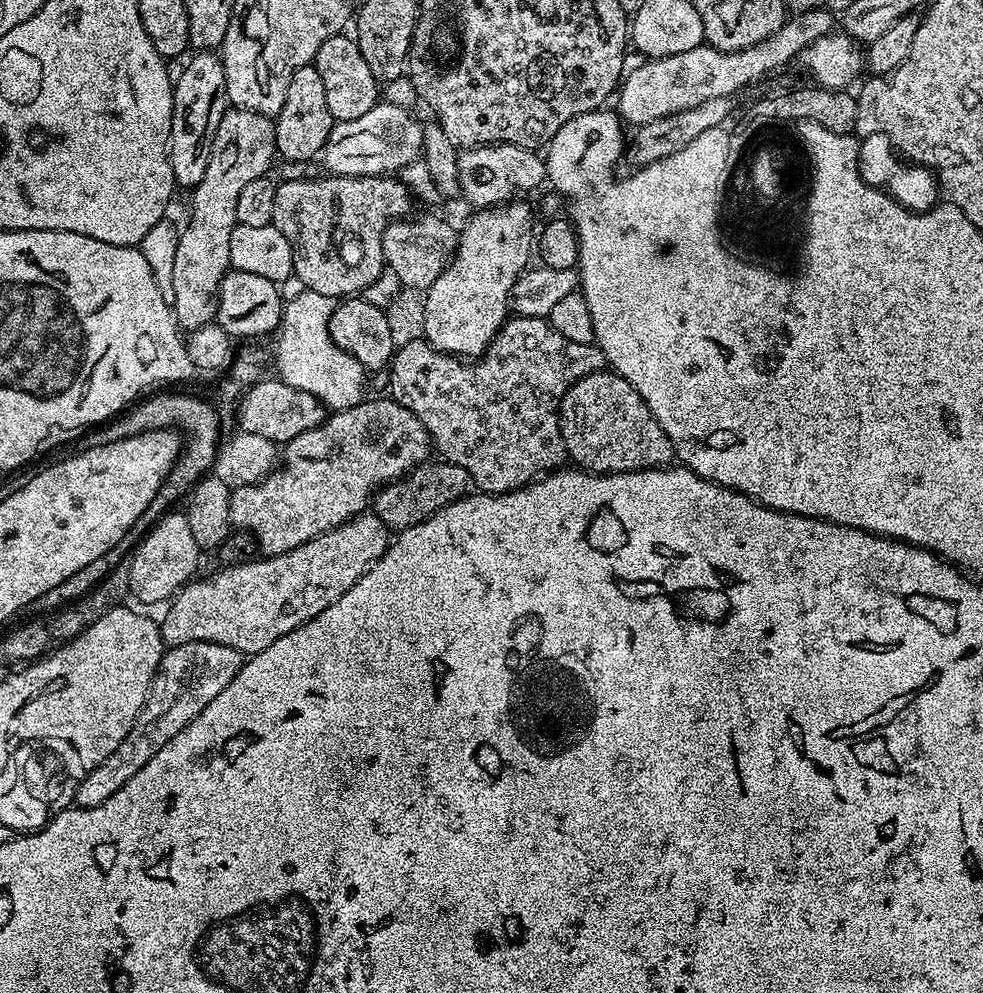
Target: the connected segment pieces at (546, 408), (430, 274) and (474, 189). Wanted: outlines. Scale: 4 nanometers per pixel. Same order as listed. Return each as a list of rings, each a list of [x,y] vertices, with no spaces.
[[[516,314],[505,320],[504,325],[500,327],[498,334],[492,339],[483,356],[473,359],[471,362],[465,362],[459,356],[450,356],[447,352],[439,352],[435,346],[421,338],[414,342],[401,344],[393,351],[386,375],[388,375],[388,388],[392,391],[389,392],[391,399],[397,400],[402,406],[406,406],[406,410],[410,410],[416,415],[418,422],[422,422],[422,426],[434,441],[435,451],[448,463],[462,466],[462,470],[468,472],[469,477],[474,481],[475,487],[477,484],[477,489],[480,492],[491,492],[493,496],[497,496],[503,492],[515,492],[517,488],[531,484],[541,474],[559,469],[565,463],[564,443],[560,440],[560,403],[562,398],[574,382],[578,382],[586,374],[601,371],[605,364],[602,350],[597,348],[595,343],[570,342],[570,338],[558,334],[558,330],[554,330],[545,317],[524,317]]]
[[[422,216],[416,220],[413,218],[402,218],[389,224],[388,229],[383,232],[383,256],[385,265],[397,280],[404,284],[405,289],[422,292],[428,289],[455,256],[456,246],[459,240],[457,229],[452,228],[444,219],[438,216]]]
[[[513,144],[476,145],[463,149],[457,160],[460,194],[475,209],[507,203],[520,192],[528,192],[547,179],[547,163],[537,151]]]

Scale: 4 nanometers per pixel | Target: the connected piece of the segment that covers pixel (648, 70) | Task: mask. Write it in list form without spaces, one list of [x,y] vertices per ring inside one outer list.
[[[817,6],[808,12],[801,12],[785,19],[784,25],[770,38],[737,52],[723,52],[707,43],[702,43],[694,50],[685,50],[683,54],[670,54],[657,60],[645,59],[633,72],[627,73],[623,77],[618,89],[618,97],[620,96],[618,115],[625,125],[643,126],[646,122],[654,122],[658,118],[666,118],[670,114],[678,114],[682,110],[690,110],[690,106],[698,106],[698,102],[707,102],[710,98],[733,97],[734,92],[742,91],[747,84],[752,84],[755,80],[760,80],[763,76],[778,71],[792,59],[795,61],[816,39],[831,33],[834,28],[832,19],[834,19],[833,13],[828,8]]]

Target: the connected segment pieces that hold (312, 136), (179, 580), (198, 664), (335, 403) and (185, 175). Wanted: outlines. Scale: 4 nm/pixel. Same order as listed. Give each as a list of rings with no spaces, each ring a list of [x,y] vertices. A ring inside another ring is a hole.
[[[312,64],[294,70],[290,86],[286,90],[286,102],[274,117],[276,125],[276,151],[285,160],[310,159],[319,157],[328,141],[333,126],[332,115],[326,107],[326,94],[322,87],[322,77]]]
[[[176,511],[159,517],[149,527],[153,528],[149,530],[148,537],[137,546],[136,552],[131,553],[128,591],[133,601],[136,599],[144,604],[163,605],[197,575],[196,563],[202,556],[202,550],[194,542],[187,515],[183,511]]]
[[[209,640],[186,642],[177,648],[168,648],[160,660],[146,702],[130,734],[122,738],[122,746],[118,746],[118,750],[114,750],[106,762],[87,769],[83,773],[85,776],[79,777],[75,807],[102,806],[110,794],[118,794],[118,790],[122,790],[122,786],[126,786],[126,782],[130,782],[130,778],[134,778],[134,774],[138,774],[138,770],[142,770],[142,766],[146,766],[146,762],[150,762],[150,758],[154,758],[154,754],[158,754],[158,750],[162,750],[162,746],[166,746],[166,742],[178,734],[178,730],[198,718],[198,714],[206,710],[206,705],[217,694],[222,694],[226,686],[230,686],[234,674],[238,674],[244,662],[245,657],[238,650]]]
[[[308,289],[300,290],[300,293],[289,301],[287,299],[281,309],[280,327],[276,334],[278,344],[276,346],[276,356],[274,352],[274,368],[276,364],[279,379],[284,380],[287,385],[314,394],[327,409],[340,411],[353,408],[364,399],[366,394],[364,392],[366,369],[361,366],[361,363],[356,358],[337,347],[333,339],[330,338],[329,320],[336,306],[335,297],[317,294]]]
[[[197,51],[187,57],[188,65],[175,77],[172,85],[172,117],[168,157],[177,185],[191,190],[206,175],[206,162],[214,146],[214,130],[222,122],[230,105],[226,94],[226,74],[223,59],[215,51]],[[194,55],[194,56],[192,56]],[[192,56],[192,57],[191,57]]]

